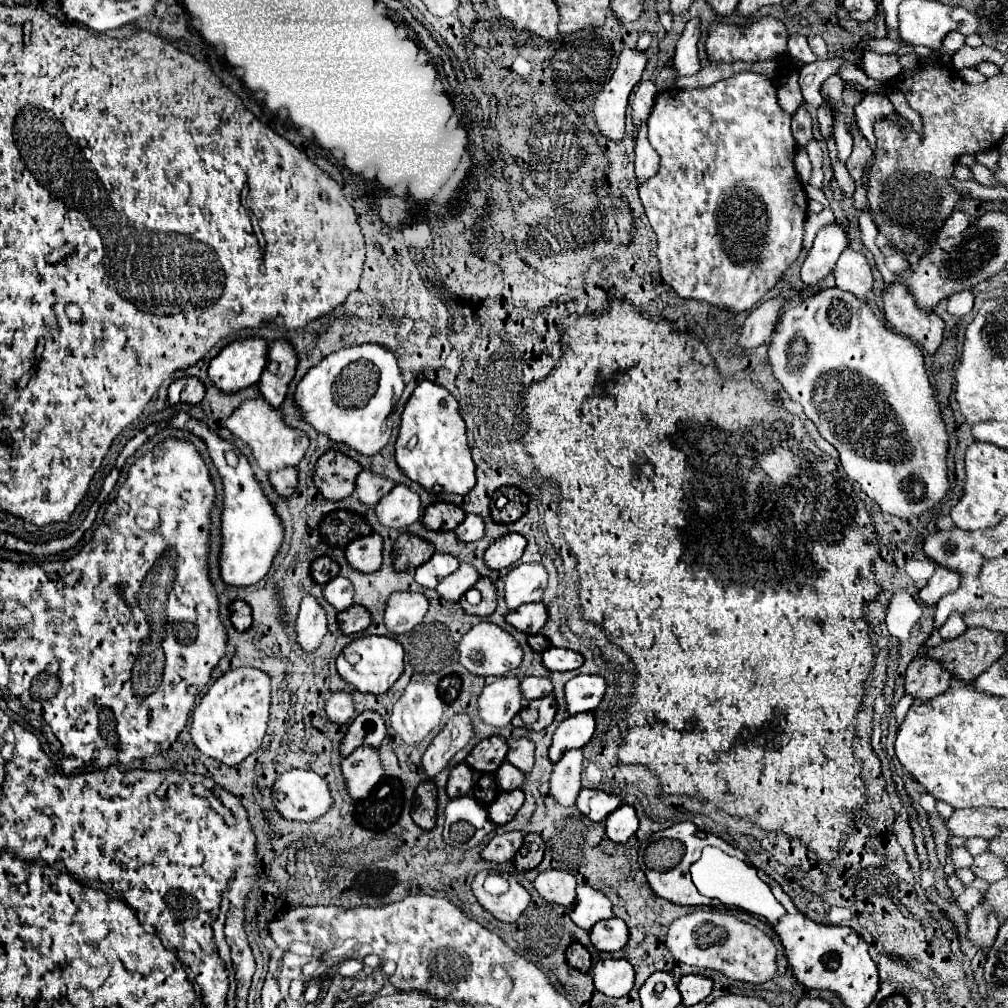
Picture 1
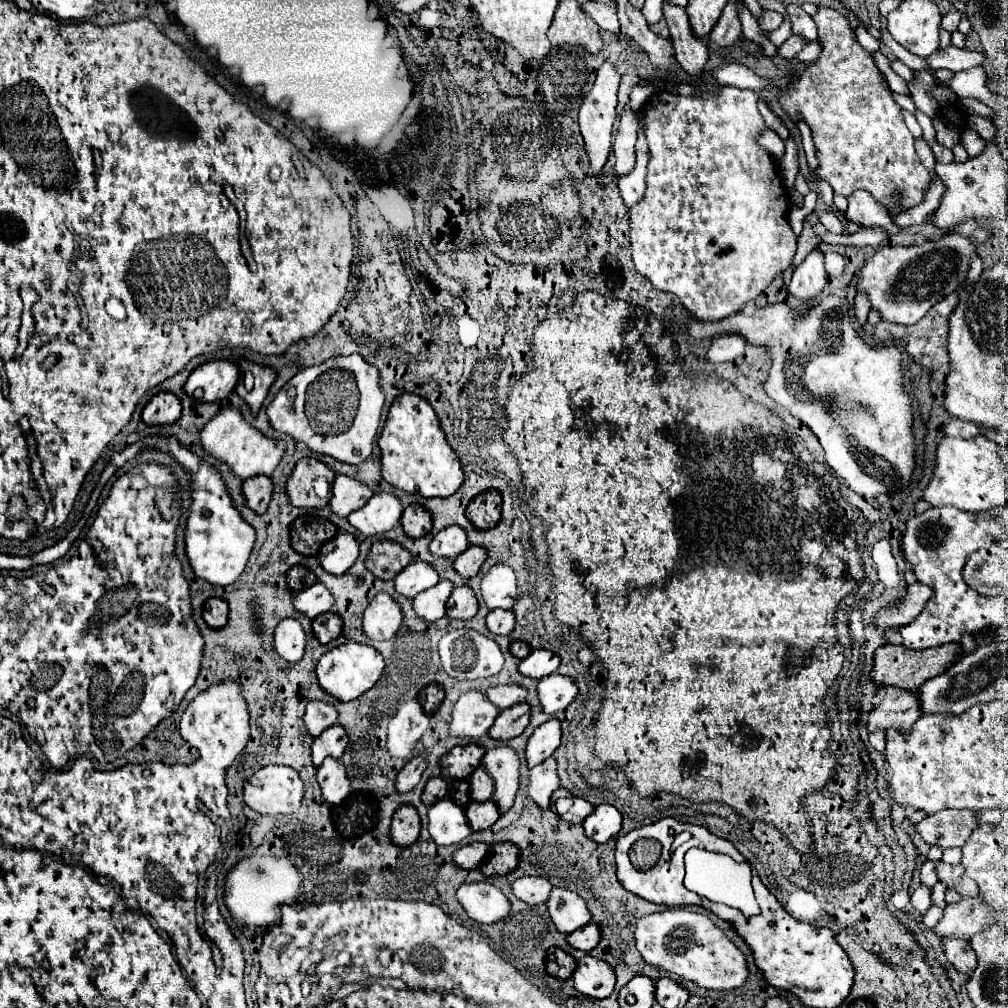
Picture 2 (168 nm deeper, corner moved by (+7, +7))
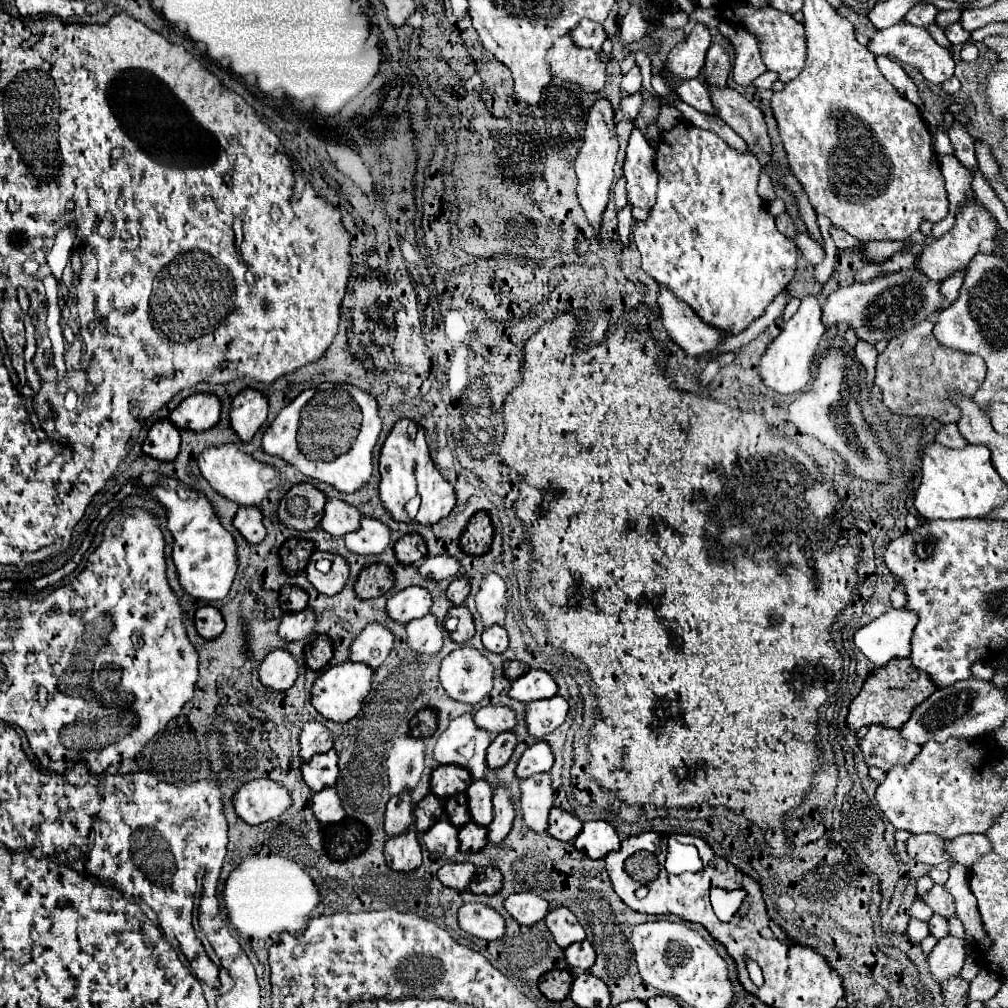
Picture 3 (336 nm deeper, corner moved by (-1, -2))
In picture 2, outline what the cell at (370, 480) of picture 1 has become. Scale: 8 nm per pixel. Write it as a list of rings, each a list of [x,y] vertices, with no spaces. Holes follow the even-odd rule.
[[[337,475],[331,491],[333,497],[329,499],[329,509],[339,517],[347,517],[351,511],[361,509],[373,495],[373,491],[367,485],[347,475]]]

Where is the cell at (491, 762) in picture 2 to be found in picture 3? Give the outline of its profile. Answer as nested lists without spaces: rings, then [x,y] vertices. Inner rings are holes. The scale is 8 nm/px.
[[[497,784],[493,788],[493,808],[495,808],[495,818],[489,824],[489,834],[487,836],[489,836],[489,842],[497,844],[509,834],[511,824],[515,820],[515,806],[511,802],[509,790],[501,784]]]

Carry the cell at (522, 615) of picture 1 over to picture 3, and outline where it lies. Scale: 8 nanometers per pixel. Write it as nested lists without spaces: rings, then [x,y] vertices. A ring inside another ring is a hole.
[[[489,626],[483,632],[483,646],[491,652],[505,652],[509,648],[507,630],[503,626]]]

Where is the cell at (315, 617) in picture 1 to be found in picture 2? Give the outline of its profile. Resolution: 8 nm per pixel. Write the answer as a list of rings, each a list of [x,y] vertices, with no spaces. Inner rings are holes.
[[[283,619],[273,635],[273,651],[281,661],[297,663],[303,657],[305,631],[297,619]]]

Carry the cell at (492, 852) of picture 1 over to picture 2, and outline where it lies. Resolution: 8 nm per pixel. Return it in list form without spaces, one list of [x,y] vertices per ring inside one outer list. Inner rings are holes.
[[[471,843],[471,845],[465,845],[465,847],[459,847],[455,853],[453,853],[453,863],[459,867],[459,869],[477,869],[481,859],[485,859],[485,855],[489,853],[489,847],[485,847],[483,843]]]

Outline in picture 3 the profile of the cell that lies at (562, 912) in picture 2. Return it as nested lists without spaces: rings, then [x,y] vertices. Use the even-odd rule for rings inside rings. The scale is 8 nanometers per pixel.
[[[559,906],[559,908],[553,908],[547,918],[545,918],[545,924],[547,928],[551,930],[555,942],[561,946],[561,948],[567,948],[575,942],[581,942],[585,940],[585,930],[583,926],[579,924],[577,916],[565,908],[565,906]]]

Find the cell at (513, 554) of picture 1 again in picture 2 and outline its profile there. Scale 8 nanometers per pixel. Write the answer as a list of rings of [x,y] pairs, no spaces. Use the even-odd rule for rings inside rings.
[[[471,545],[467,551],[463,551],[455,561],[453,561],[453,569],[463,577],[463,579],[471,579],[477,575],[479,567],[485,561],[485,549]]]

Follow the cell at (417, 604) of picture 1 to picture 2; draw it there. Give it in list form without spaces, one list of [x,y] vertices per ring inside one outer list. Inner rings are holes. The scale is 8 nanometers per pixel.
[[[377,593],[363,613],[363,633],[375,641],[391,639],[401,625],[399,605],[385,593]]]

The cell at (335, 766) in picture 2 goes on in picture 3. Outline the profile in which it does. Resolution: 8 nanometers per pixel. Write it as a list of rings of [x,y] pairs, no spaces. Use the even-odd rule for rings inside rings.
[[[335,786],[323,788],[321,792],[313,794],[313,812],[315,812],[317,820],[323,822],[323,824],[339,822],[345,816],[341,798],[337,796],[337,788]]]

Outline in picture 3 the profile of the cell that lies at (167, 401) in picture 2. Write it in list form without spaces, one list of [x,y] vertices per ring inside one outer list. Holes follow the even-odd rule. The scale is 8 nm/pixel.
[[[157,420],[149,428],[147,440],[143,442],[143,452],[157,460],[173,460],[179,452],[179,442],[181,434],[173,428],[171,420]]]

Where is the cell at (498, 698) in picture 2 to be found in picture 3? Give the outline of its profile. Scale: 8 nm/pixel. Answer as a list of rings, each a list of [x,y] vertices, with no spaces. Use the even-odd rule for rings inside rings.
[[[483,706],[475,712],[475,724],[487,730],[489,734],[497,736],[505,730],[511,730],[517,724],[515,716],[517,714],[505,706]]]

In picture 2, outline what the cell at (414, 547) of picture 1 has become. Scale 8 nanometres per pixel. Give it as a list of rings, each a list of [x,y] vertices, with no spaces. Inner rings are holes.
[[[377,541],[371,545],[371,551],[365,559],[365,567],[383,581],[395,579],[395,575],[405,569],[405,565],[411,563],[409,553],[391,541]]]

